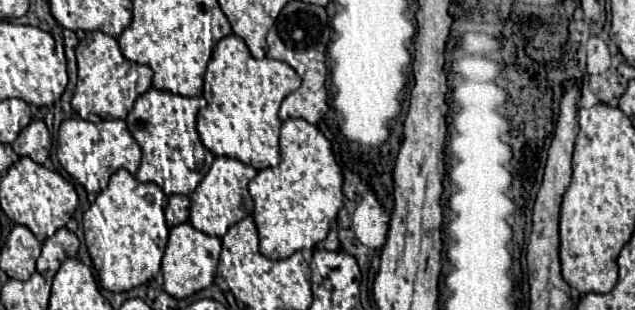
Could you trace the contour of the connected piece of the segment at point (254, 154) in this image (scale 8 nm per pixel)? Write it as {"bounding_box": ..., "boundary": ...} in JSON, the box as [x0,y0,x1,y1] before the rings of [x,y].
{"bounding_box":[197,35,301,171],"boundary":[[[229,35],[221,39],[217,47],[213,49],[211,61],[205,71],[203,97],[207,99],[207,107],[203,107],[197,115],[197,131],[203,145],[217,157],[237,159],[245,165],[251,165],[257,171],[265,167],[277,167],[279,165],[279,129],[281,129],[281,119],[277,115],[279,105],[283,97],[297,91],[299,85],[301,85],[301,77],[287,63],[267,59],[267,57],[263,61],[253,59],[247,45],[237,35]]]}

